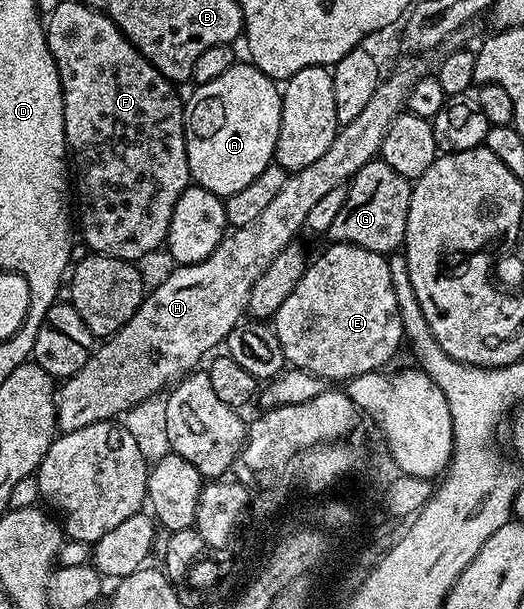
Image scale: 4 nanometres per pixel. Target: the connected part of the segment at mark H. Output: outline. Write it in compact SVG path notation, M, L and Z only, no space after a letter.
M421 56L402 57L389 71L394 70L390 74L388 71L382 77L381 83L371 95L371 100L367 100L367 104L363 107L363 112L359 112L359 116L355 116L351 124L338 129L331 148L327 148L327 152L323 152L323 156L319 156L315 164L307 164L307 168L292 171L286 177L283 188L279 188L279 193L273 197L271 204L267 204L266 210L255 221L246 226L230 229L215 248L215 252L211 252L211 256L190 266L177 266L161 284L146 293L141 307L137 309L135 316L131 316L131 320L127 320L124 328L110 338L104 339L94 349L87 364L83 364L79 372L64 379L56 387L58 431L68 432L87 428L96 422L107 422L124 415L140 401L147 400L153 395L160 395L174 380L190 373L196 367L193 365L208 350L213 350L216 346L220 347L224 343L231 328L235 328L246 313L251 288L255 288L259 276L267 272L275 256L291 245L297 233L302 233L307 212L311 212L311 207L320 198L327 196L331 188L345 186L349 179L355 177L364 166L370 165L378 157L387 128L397 119L398 114L406 109L413 85L419 79L426 77L425 61L426 59Z

